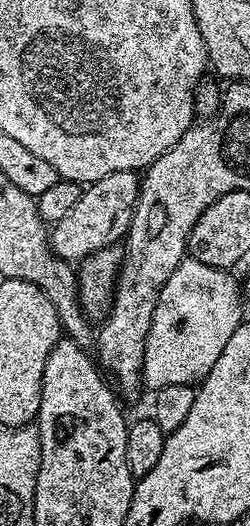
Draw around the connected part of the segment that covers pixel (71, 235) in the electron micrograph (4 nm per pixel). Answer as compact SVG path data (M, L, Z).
M122 170L87 184L70 213L51 228L50 242L55 254L60 259L78 263L98 250L121 242L133 220L136 199L140 195L140 180L137 172Z

